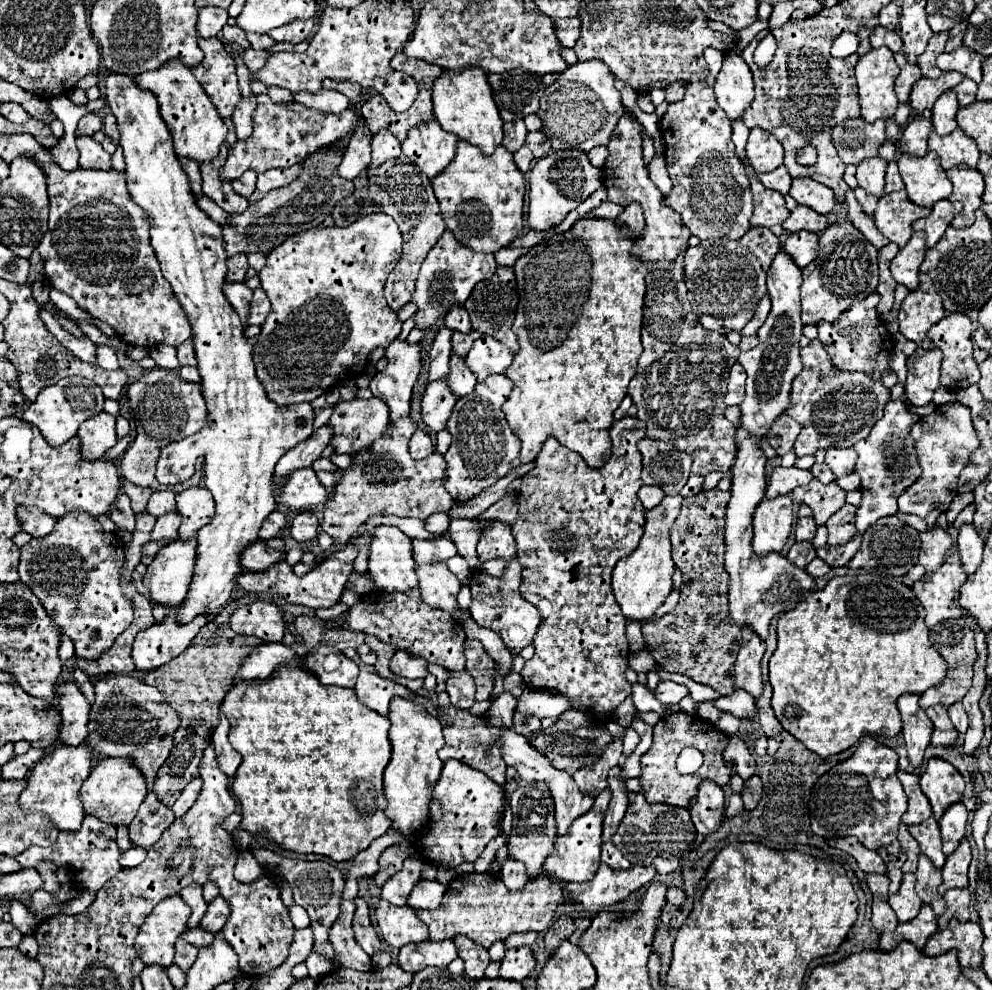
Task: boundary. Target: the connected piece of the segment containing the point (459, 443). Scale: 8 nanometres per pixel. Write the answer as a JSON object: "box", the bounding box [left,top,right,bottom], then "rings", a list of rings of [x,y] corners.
{"box":[443,375,519,501],"rings":[[[491,375],[483,383],[477,383],[471,395],[457,399],[447,421],[447,431],[453,435],[453,443],[445,453],[447,469],[443,475],[443,485],[455,501],[471,499],[519,465],[519,439],[501,411],[511,389],[513,383],[505,375]]]}

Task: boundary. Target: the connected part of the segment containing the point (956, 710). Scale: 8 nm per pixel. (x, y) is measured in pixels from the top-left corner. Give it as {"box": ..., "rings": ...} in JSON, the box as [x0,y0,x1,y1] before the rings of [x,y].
{"box":[949,703,967,733],"rings":[[[955,703],[955,705],[949,707],[949,719],[951,719],[951,723],[955,725],[955,729],[959,733],[967,731],[967,713],[965,713],[965,709],[963,709],[961,703]]]}

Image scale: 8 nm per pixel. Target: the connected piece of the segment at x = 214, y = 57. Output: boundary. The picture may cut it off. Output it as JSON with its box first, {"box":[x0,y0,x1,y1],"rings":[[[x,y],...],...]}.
{"box":[191,37,241,117],"rings":[[[215,37],[211,41],[199,39],[199,47],[205,53],[205,59],[191,71],[215,103],[219,115],[231,117],[237,101],[241,99],[235,61],[225,51],[225,45]]]}

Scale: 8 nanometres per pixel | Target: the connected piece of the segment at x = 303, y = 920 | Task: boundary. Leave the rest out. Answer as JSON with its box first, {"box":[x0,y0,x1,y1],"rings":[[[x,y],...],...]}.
{"box":[288,903,310,930],"rings":[[[293,903],[288,908],[290,919],[296,930],[306,928],[310,925],[310,919],[303,907]]]}

